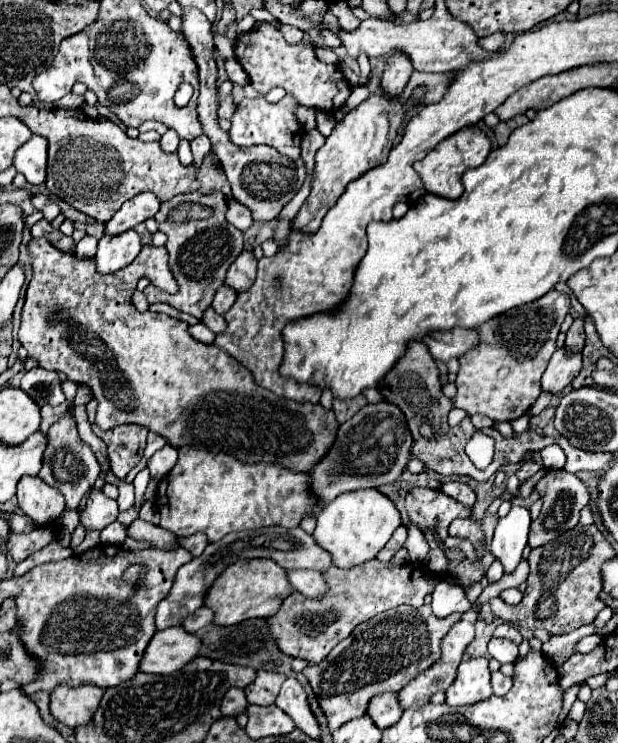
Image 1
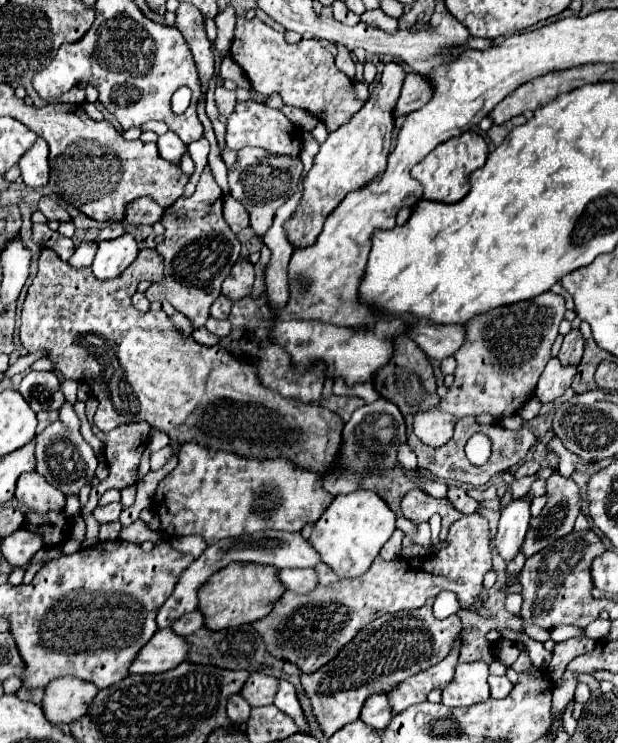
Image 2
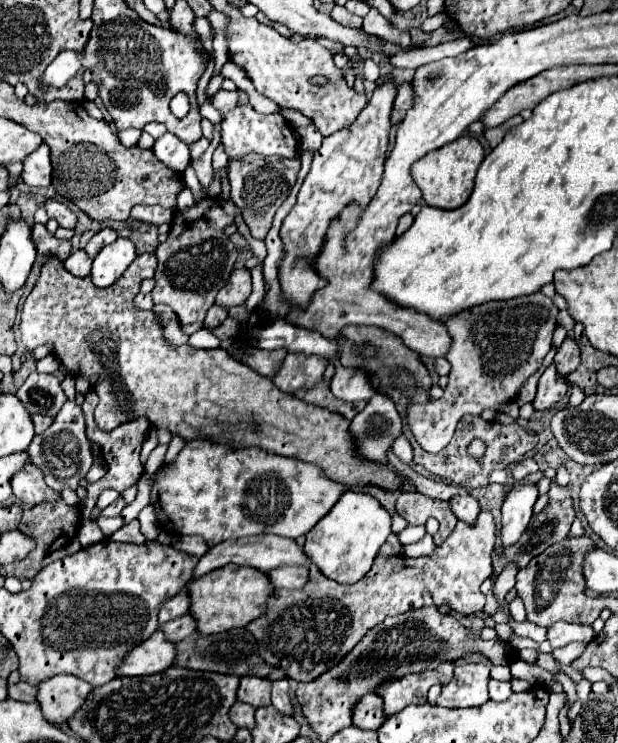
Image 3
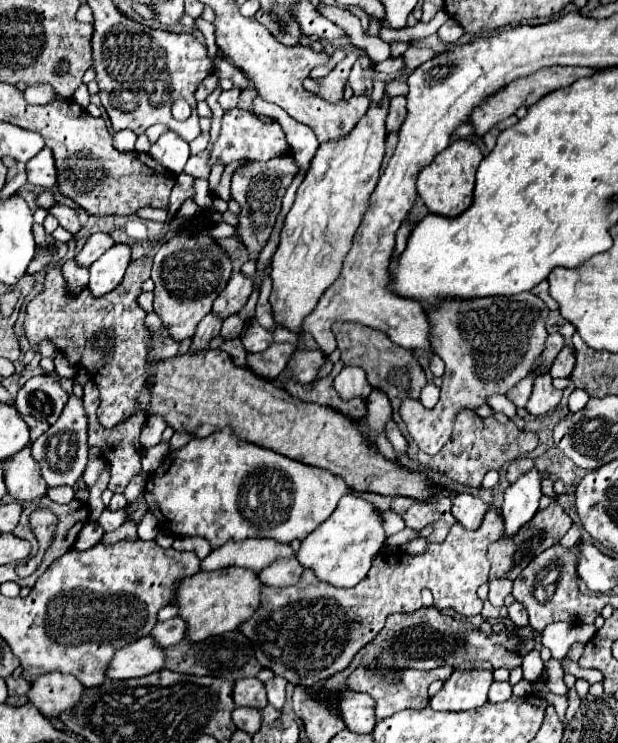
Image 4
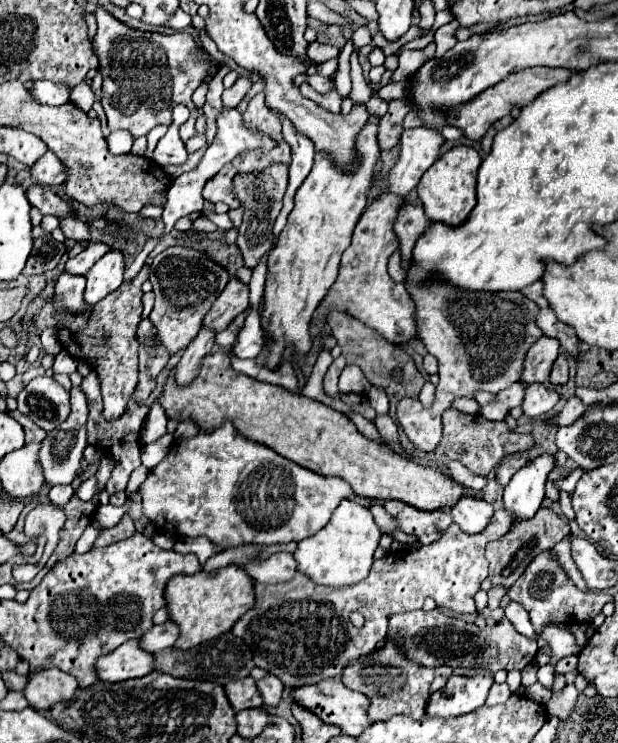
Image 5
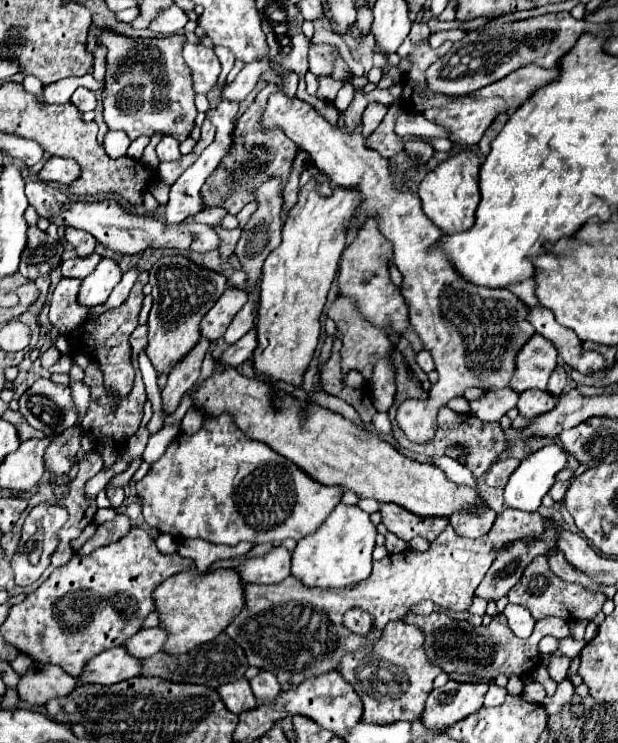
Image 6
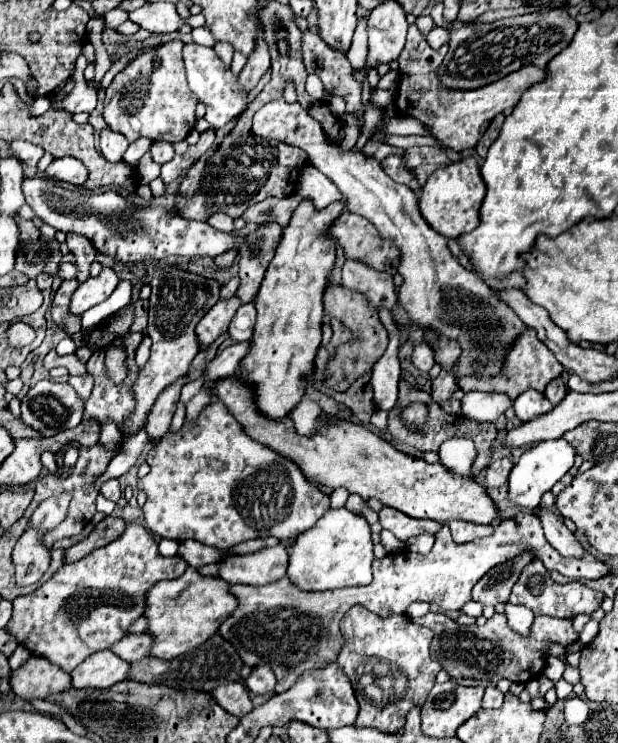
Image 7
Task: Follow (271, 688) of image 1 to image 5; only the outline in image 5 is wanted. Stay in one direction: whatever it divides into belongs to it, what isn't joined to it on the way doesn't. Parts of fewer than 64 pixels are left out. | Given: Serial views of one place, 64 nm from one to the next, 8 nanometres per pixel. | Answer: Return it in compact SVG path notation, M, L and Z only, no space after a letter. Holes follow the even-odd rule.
M250 676L242 678L238 682L228 682L224 686L224 690L226 690L226 698L228 698L234 712L262 706L260 692L256 690L256 684L254 684L254 680Z

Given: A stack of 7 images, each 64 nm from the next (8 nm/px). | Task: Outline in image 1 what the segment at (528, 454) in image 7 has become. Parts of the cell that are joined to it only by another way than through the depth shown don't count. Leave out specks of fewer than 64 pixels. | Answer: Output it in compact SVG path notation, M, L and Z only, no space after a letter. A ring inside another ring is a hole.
M512 506L510 512L498 520L492 554L502 562L504 572L512 572L522 560L522 550L528 542L530 528L530 512L524 506Z

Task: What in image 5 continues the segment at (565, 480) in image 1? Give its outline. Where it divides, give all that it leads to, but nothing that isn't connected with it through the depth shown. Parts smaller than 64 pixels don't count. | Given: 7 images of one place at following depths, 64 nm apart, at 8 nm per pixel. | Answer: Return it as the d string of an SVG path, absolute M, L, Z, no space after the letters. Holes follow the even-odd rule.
M540 508L536 512L534 518L530 518L528 522L520 522L518 526L514 526L514 530L510 530L506 536L502 536L496 542L490 542L486 548L486 558L490 562L490 574L488 578L482 582L482 590L488 592L494 586L502 586L502 588L510 588L526 570L526 566L534 560L536 554L554 548L564 536L570 534L570 526L566 520L562 520L554 510L548 508Z

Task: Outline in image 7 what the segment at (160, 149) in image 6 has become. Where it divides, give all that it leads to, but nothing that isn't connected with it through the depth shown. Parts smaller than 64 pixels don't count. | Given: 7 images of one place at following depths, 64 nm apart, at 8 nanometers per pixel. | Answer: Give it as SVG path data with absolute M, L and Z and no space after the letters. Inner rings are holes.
M154 142L150 148L150 156L154 158L154 162L166 164L174 158L174 148L170 142Z

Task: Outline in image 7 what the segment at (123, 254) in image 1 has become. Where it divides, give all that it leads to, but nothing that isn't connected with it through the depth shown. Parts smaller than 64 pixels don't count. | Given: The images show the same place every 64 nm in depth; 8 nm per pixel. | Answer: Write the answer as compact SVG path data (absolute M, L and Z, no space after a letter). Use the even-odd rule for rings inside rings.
M104 268L98 278L90 278L88 282L78 286L78 290L70 298L68 312L74 316L84 314L88 308L104 302L114 292L116 286L118 286L118 278L116 278L114 270Z

